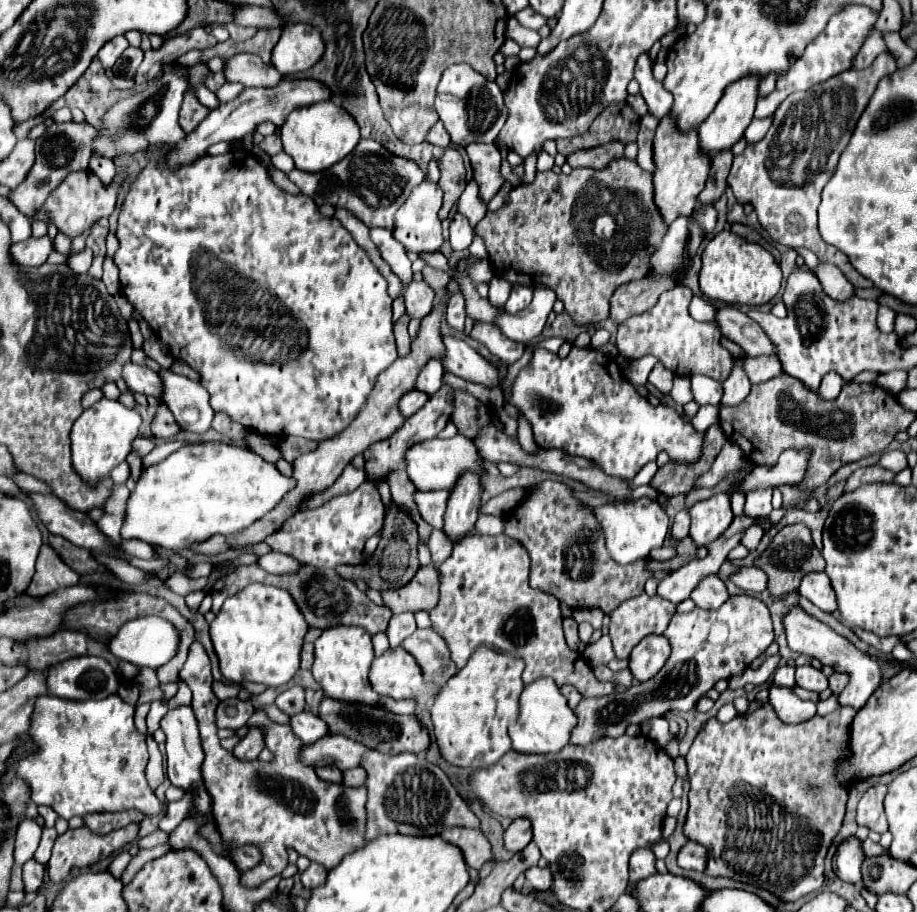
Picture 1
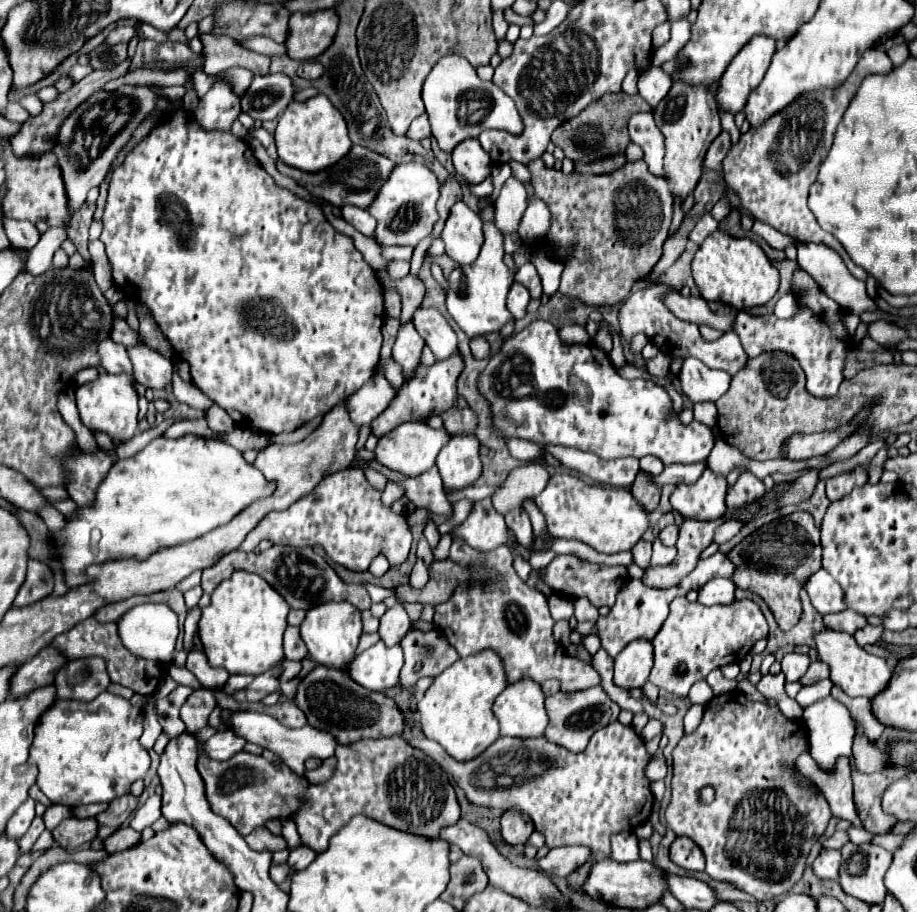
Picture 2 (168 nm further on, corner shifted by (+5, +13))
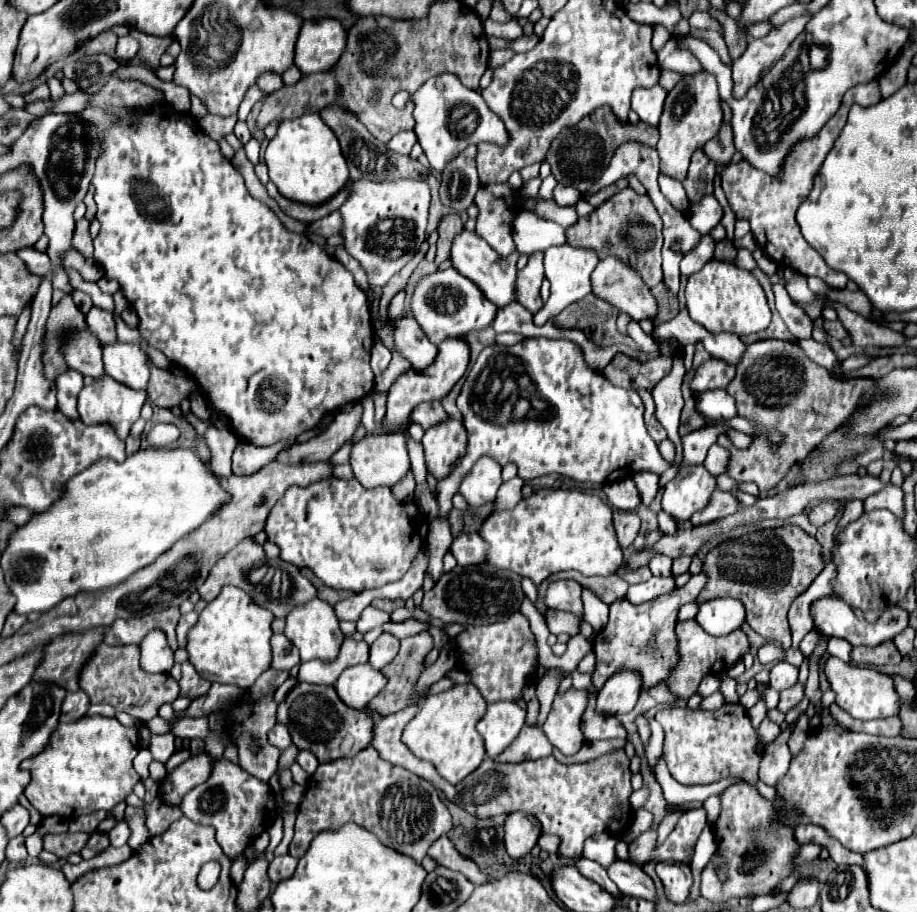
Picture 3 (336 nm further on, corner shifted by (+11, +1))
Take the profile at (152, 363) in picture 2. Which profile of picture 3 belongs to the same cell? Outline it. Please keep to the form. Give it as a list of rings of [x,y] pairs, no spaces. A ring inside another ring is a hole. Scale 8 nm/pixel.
[[[113,343],[103,345],[103,363],[107,367],[107,375],[117,379],[119,383],[147,391],[149,385],[149,367],[147,353],[135,343]]]

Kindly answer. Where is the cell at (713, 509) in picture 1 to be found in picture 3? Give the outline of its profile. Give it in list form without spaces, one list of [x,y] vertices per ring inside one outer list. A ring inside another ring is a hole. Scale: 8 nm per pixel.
[[[703,465],[683,469],[673,481],[665,485],[661,499],[663,511],[679,521],[689,521],[693,513],[705,509],[715,491],[715,477]]]

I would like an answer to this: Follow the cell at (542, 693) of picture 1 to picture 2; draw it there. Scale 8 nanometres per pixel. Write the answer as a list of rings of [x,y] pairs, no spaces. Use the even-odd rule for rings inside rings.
[[[523,679],[507,685],[495,699],[493,713],[501,725],[503,737],[541,737],[547,727],[545,695],[533,679]]]

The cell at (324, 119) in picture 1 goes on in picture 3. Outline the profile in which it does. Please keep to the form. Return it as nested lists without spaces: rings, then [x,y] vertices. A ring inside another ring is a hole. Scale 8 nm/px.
[[[305,113],[299,119],[289,119],[279,125],[277,135],[269,141],[263,155],[269,177],[277,189],[299,203],[317,205],[333,197],[349,181],[347,161],[341,153],[339,141],[317,113]]]

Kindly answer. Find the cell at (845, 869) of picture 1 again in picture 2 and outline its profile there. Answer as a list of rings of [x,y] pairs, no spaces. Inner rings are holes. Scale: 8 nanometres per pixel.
[[[825,849],[813,861],[813,875],[817,875],[819,879],[825,879],[825,881],[837,881],[839,865],[841,865],[841,853],[833,851],[833,849]]]

